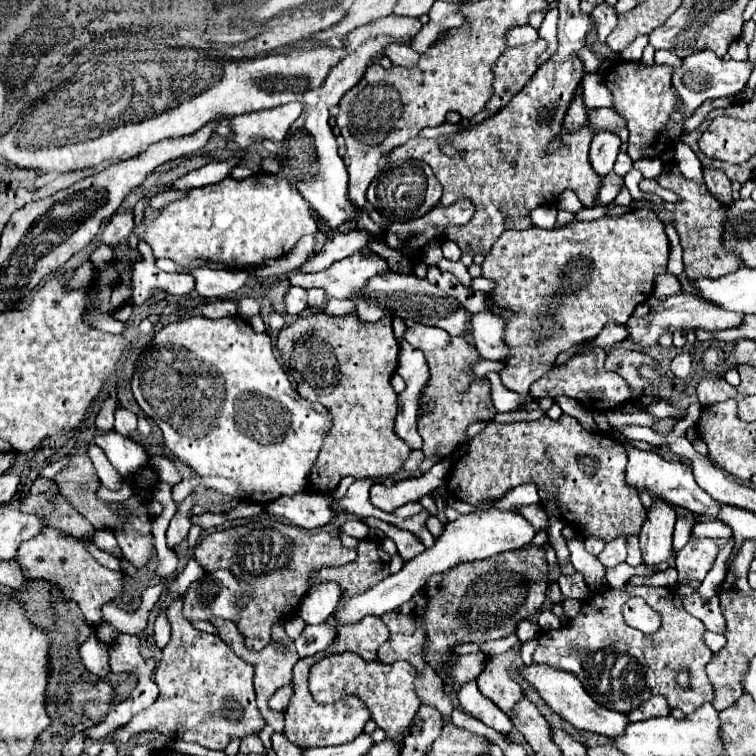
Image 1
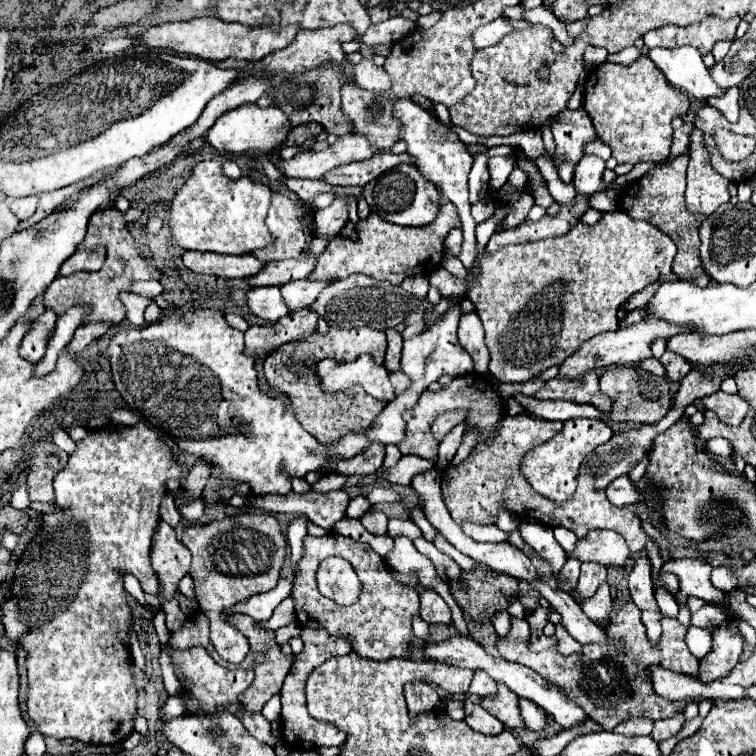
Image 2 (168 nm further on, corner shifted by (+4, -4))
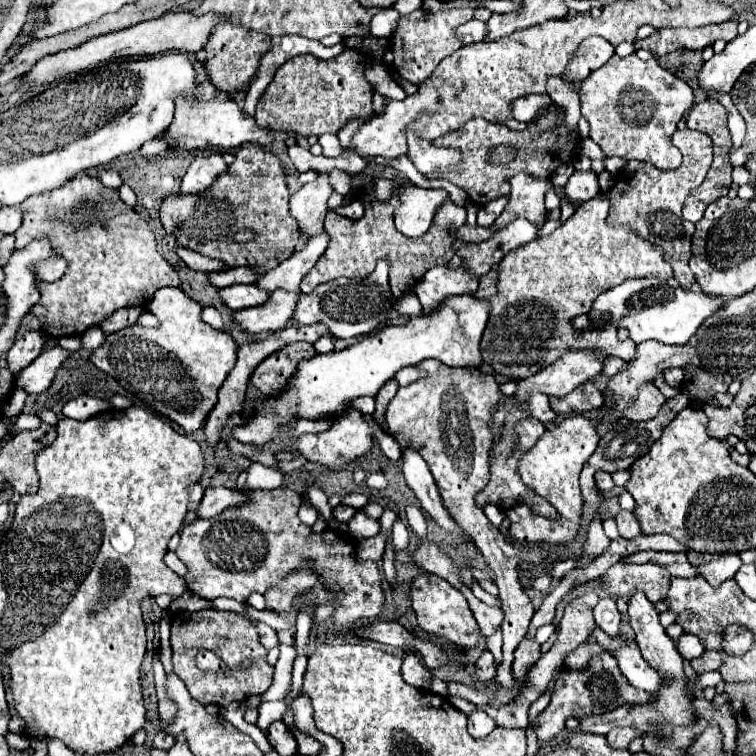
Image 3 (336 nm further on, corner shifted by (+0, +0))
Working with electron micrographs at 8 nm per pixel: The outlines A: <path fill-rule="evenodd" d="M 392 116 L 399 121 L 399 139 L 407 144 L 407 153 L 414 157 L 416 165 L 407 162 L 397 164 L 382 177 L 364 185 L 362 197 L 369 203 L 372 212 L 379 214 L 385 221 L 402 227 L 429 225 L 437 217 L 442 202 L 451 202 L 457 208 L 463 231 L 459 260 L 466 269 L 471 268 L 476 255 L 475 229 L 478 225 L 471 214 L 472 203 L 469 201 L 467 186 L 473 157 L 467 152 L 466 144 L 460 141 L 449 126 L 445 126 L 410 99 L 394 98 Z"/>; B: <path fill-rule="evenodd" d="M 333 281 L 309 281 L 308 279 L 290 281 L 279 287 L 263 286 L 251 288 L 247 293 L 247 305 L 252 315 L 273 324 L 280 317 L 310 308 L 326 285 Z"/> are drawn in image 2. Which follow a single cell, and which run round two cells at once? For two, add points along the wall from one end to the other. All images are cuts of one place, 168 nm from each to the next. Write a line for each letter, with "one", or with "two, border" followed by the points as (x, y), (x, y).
A: two, border (414, 166), (434, 186), (443, 200)
B: two, border (280, 288), (279, 292), (288, 313)

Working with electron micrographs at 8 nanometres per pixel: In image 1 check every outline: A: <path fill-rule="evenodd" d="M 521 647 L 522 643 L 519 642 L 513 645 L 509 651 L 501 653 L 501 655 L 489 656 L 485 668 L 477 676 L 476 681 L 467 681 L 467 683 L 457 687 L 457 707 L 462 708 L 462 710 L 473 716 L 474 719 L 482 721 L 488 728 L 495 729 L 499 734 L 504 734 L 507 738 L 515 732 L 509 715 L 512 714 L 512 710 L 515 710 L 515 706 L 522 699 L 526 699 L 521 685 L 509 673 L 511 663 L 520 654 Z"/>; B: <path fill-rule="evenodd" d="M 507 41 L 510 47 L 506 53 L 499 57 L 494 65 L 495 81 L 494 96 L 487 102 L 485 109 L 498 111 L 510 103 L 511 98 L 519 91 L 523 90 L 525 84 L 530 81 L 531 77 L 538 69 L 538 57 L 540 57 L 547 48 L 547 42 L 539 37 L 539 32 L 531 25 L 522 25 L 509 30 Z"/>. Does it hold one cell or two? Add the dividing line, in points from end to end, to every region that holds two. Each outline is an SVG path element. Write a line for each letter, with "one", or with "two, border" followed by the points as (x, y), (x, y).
A: two, border (476, 681), (478, 690), (508, 715)
B: two, border (539, 38), (530, 44), (510, 47)

